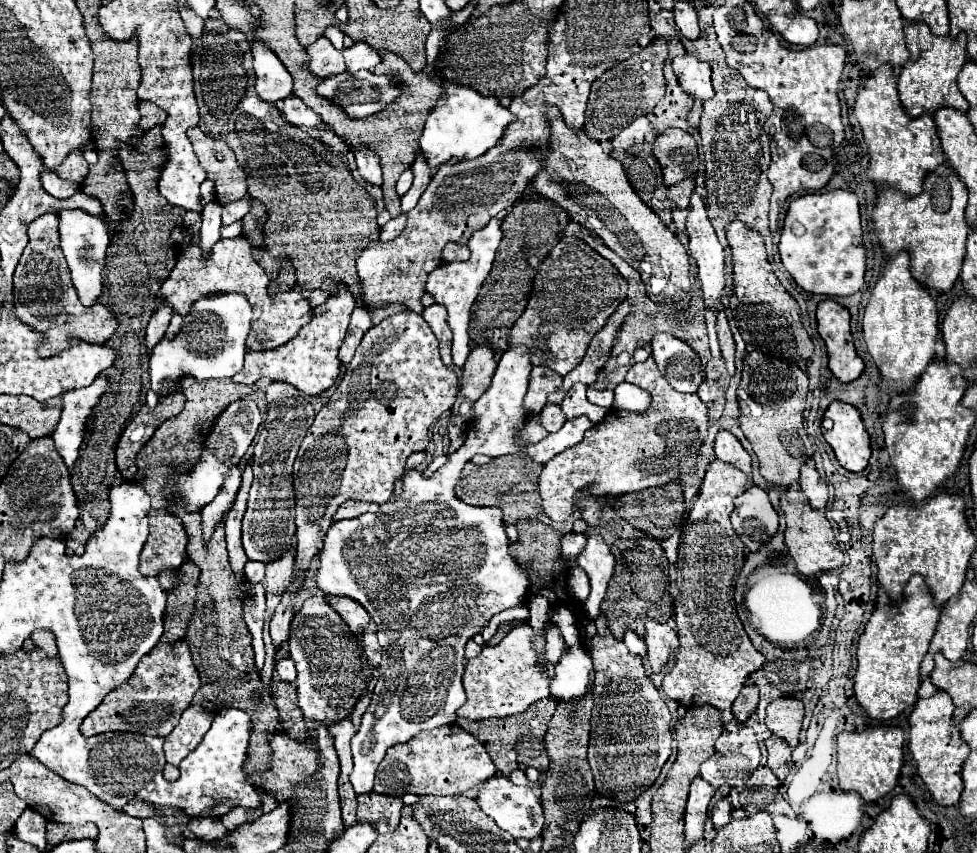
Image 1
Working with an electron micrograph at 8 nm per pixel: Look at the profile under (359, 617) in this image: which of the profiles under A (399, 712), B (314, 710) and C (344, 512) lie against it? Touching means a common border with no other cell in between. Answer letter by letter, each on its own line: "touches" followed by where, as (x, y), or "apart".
A: touches (353, 600)
B: touches (343, 621)
C: apart

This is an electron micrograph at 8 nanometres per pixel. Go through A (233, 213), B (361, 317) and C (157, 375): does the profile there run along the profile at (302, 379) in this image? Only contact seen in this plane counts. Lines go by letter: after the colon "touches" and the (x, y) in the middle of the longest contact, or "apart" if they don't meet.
A: apart
B: touches (344, 336)
C: touches (242, 365)

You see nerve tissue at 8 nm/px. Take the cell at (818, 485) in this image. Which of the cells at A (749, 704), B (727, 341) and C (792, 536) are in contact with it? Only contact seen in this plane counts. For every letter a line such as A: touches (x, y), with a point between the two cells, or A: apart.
A: apart
B: apart
C: touches (808, 501)

